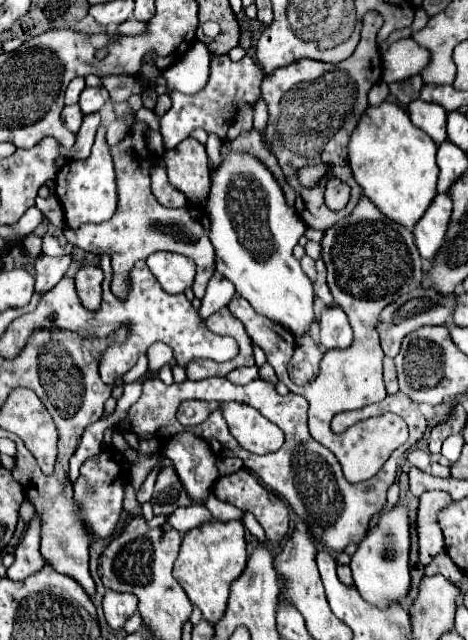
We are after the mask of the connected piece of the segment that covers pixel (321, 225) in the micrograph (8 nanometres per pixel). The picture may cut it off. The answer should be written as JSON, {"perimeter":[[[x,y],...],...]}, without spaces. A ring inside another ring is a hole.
{"perimeter":[[[362,21],[362,35],[356,51],[340,63],[320,63],[312,59],[294,61],[288,67],[274,71],[274,75],[266,75],[262,81],[262,97],[266,99],[270,121],[266,127],[266,139],[286,173],[286,181],[296,191],[296,211],[302,221],[318,231],[326,231],[336,225],[340,219],[348,217],[350,211],[342,209],[338,213],[330,213],[324,205],[324,179],[314,187],[304,187],[298,181],[298,171],[308,165],[326,163],[332,167],[328,177],[340,177],[344,183],[352,187],[352,205],[358,205],[362,197],[362,189],[354,181],[350,167],[346,165],[346,149],[350,133],[358,123],[358,117],[366,111],[368,99],[366,93],[374,83],[382,77],[382,61],[376,45],[376,33],[382,27],[382,21]],[[354,91],[356,91],[356,111],[354,111]]]}

